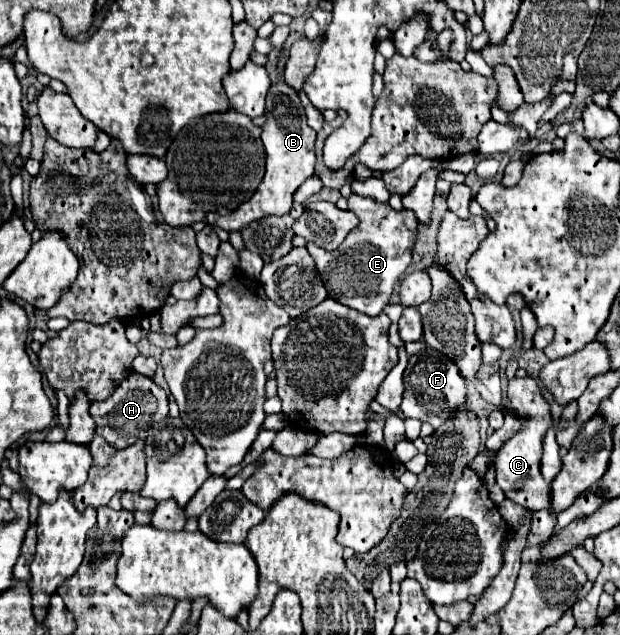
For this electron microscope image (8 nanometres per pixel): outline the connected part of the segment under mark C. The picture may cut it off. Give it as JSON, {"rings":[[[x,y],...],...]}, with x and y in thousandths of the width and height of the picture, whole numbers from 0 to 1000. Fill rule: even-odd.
{"rings":[[[829,594],[819,603],[819,635],[823,641],[829,641],[839,654],[852,657],[842,679],[832,682],[826,691],[819,691],[813,698],[813,704],[795,715],[795,724],[781,750],[781,764],[794,765],[798,762],[798,731],[800,729],[800,761],[806,764],[806,770],[813,773],[813,780],[819,786],[826,786],[829,792],[852,798],[858,805],[871,805],[871,802],[884,802],[887,798],[887,770],[884,761],[874,754],[871,748],[871,720],[874,720],[874,691],[881,676],[890,669],[890,657],[887,657],[887,641],[877,631],[868,603],[858,594],[845,594],[835,597]],[[800,721],[800,726],[797,726]],[[874,757],[874,761],[868,761]]]}

